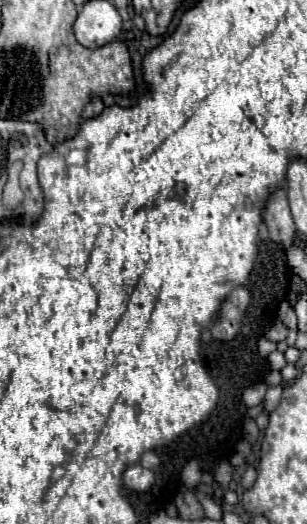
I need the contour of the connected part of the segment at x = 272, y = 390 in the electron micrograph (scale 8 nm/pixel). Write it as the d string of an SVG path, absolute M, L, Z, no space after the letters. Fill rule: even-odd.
M270 386L266 392L266 398L264 398L264 412L270 414L278 406L280 396L282 396L282 386Z

